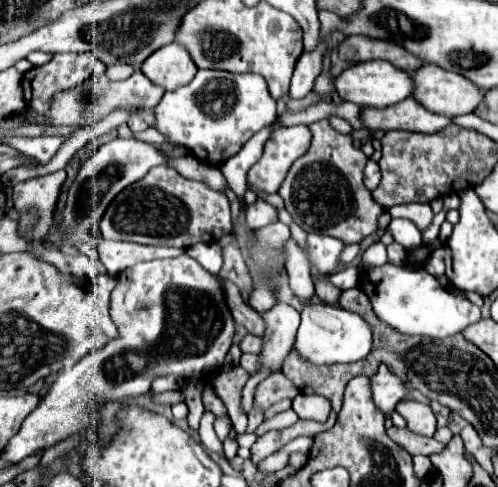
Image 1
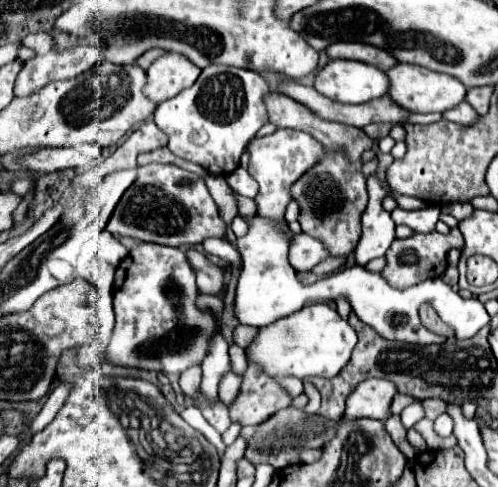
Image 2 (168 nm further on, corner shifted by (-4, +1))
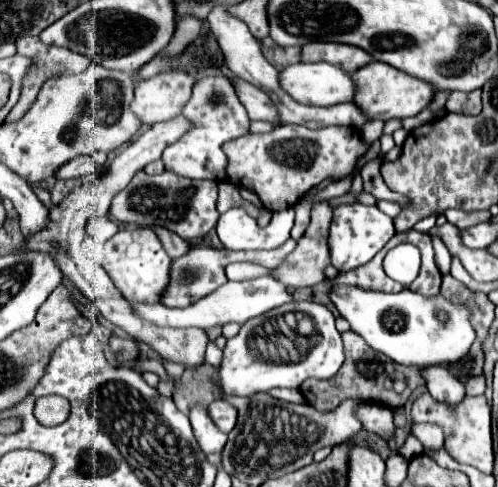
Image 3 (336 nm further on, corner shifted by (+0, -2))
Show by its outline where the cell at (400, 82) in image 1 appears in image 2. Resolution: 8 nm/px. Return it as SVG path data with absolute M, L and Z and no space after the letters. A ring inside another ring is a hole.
M333 59L317 71L313 89L339 103L367 103L389 89L387 75L361 61Z

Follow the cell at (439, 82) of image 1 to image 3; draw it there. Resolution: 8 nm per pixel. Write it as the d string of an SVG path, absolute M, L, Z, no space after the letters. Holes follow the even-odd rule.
M373 62L373 64L367 64L367 68L359 68L353 74L353 80L357 82L357 88L359 88L359 92L355 94L355 104L359 104L371 120L383 120L383 122L391 118L417 116L433 102L435 94L439 92L433 84L427 84L425 80L399 72L397 68L385 62Z

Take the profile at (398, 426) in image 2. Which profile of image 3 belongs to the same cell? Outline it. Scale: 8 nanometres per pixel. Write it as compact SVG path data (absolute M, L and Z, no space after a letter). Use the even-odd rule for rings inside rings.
M367 404L367 406L359 408L359 420L363 422L363 428L379 434L383 440L395 438L393 412L389 408L381 408L377 404Z

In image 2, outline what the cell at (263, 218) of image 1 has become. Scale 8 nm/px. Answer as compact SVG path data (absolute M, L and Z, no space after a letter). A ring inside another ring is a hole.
M277 129L275 133L267 137L255 137L247 143L249 151L249 175L259 183L259 195L255 197L259 205L261 217L271 219L283 219L283 213L289 205L291 197L291 185L307 173L307 169L315 167L315 161L321 161L325 147L313 139L309 133L303 131L291 131L291 129Z

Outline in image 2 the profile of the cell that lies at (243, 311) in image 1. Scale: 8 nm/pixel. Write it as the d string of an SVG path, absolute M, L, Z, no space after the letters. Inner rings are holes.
M187 249L185 251L187 261L191 263L195 275L197 275L197 287L201 293L211 293L217 295L217 289L221 289L223 285L223 271L219 265L213 265L205 253L195 251L195 249Z

